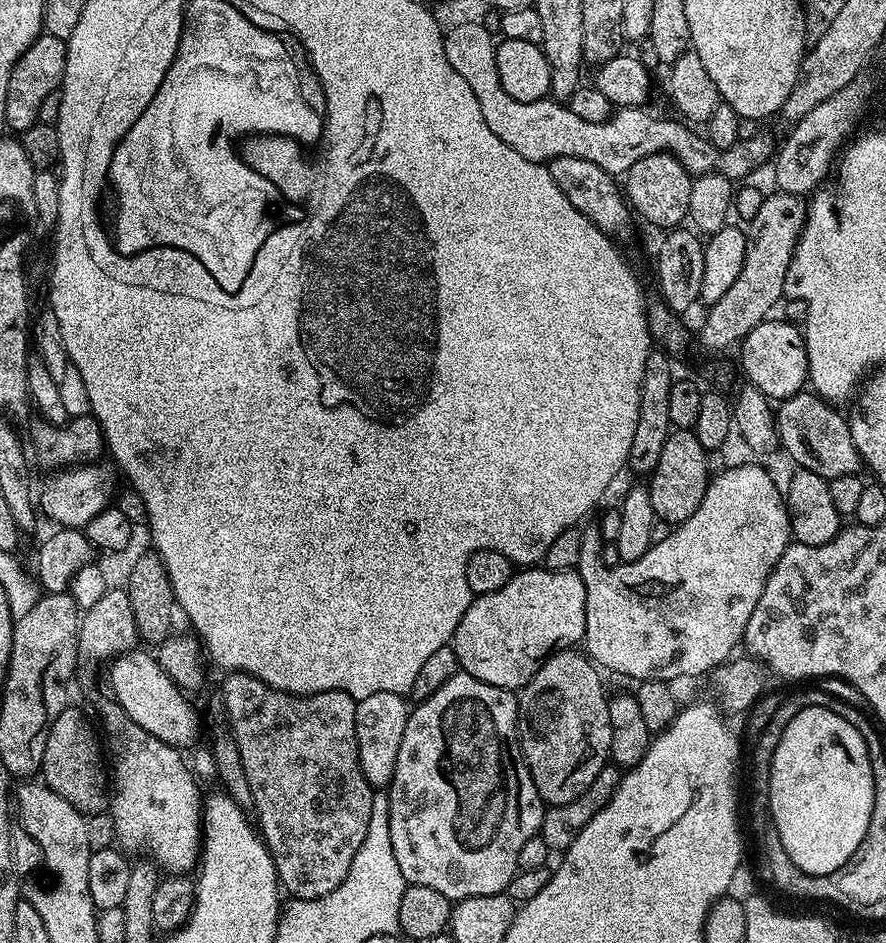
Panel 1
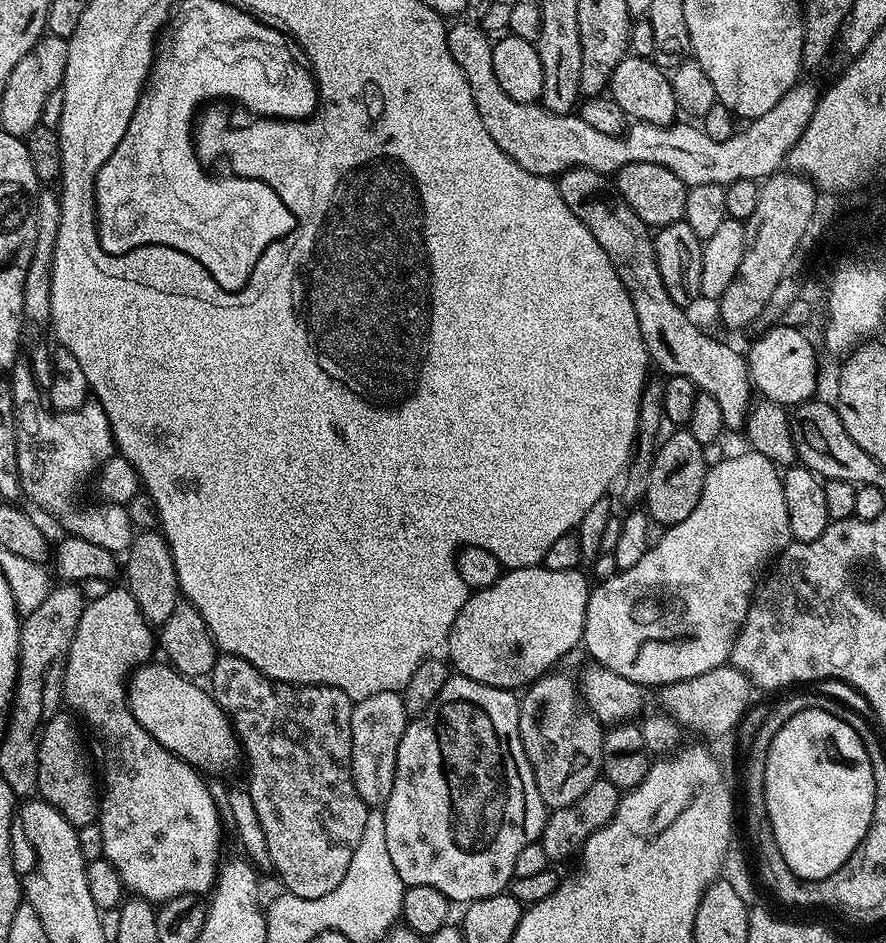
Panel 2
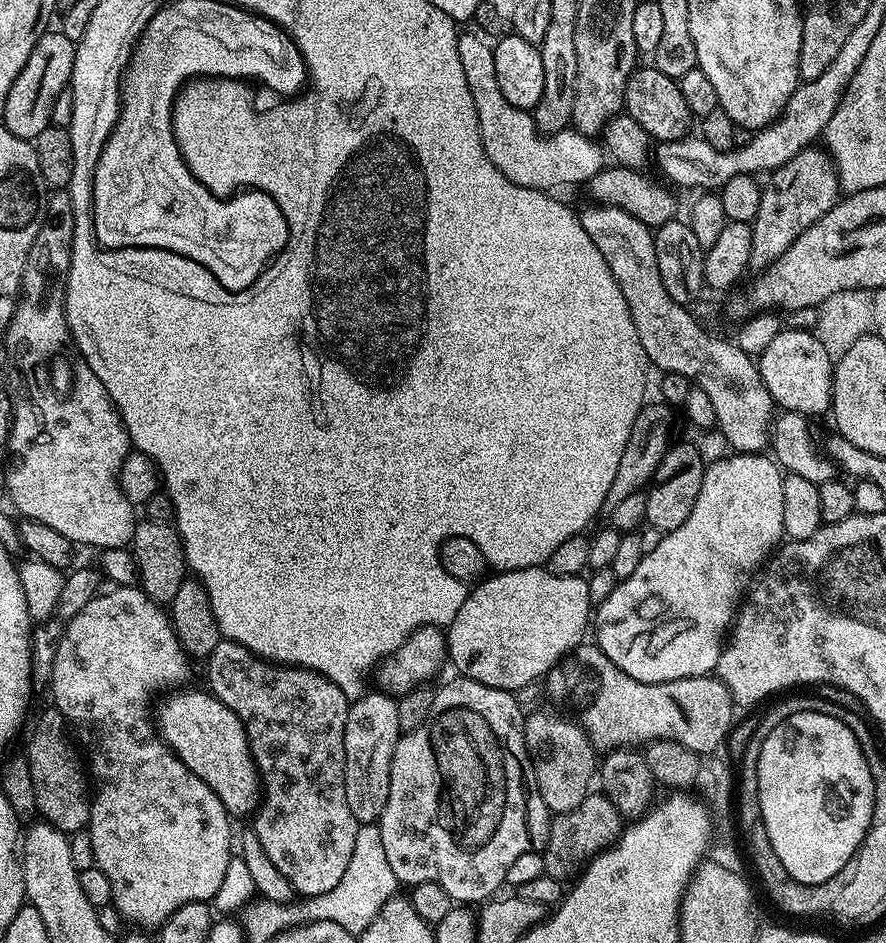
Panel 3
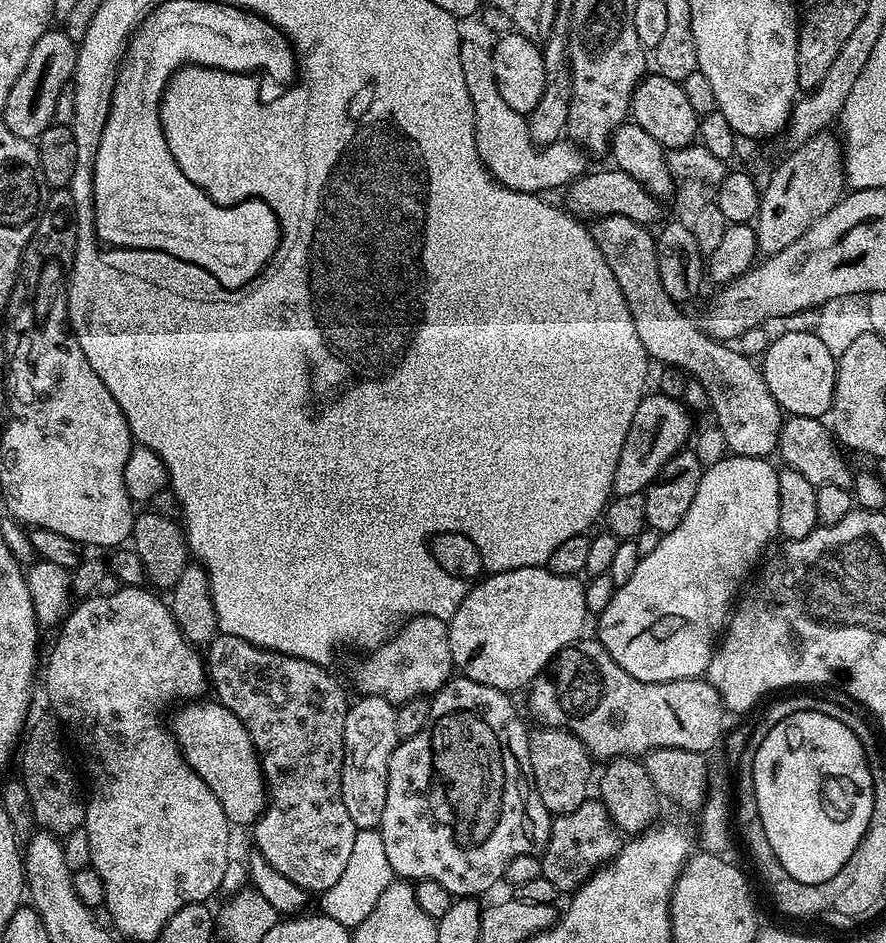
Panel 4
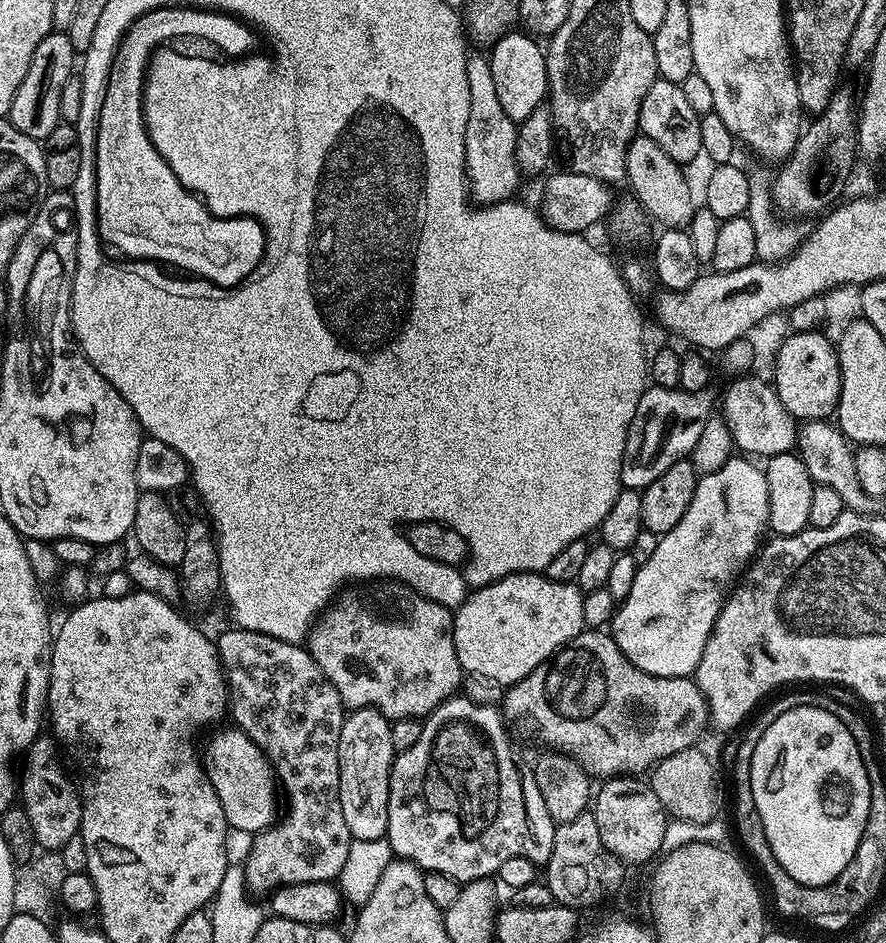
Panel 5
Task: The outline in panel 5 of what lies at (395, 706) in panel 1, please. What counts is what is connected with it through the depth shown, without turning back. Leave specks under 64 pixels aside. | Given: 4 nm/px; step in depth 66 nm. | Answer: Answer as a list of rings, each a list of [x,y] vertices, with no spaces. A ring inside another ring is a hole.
[[[358,708],[349,711],[340,731],[340,785],[342,815],[350,826],[353,840],[382,840],[388,834],[390,778],[396,747],[392,745],[392,725],[379,708]]]

